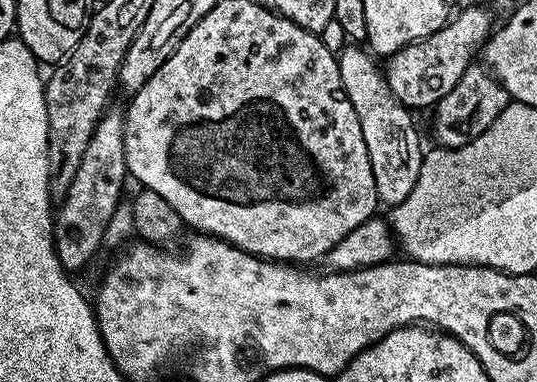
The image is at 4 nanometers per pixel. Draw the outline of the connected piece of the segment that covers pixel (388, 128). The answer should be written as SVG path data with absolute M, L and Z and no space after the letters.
M348 45L338 52L341 81L357 121L361 121L361 137L365 137L365 149L369 153L369 165L373 165L373 181L377 185L380 204L395 207L413 193L417 177L421 173L424 148L419 148L419 131L411 120L412 112L389 89L386 74L375 62L376 56L359 45Z

